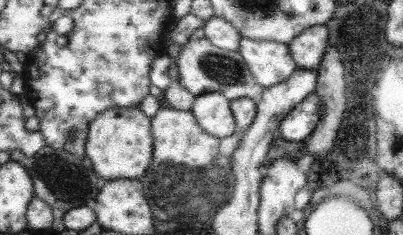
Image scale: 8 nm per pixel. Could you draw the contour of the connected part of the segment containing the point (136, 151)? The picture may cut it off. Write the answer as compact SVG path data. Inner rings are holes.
M112 108L92 120L86 136L85 156L92 161L93 172L105 181L118 178L134 180L151 166L153 142L151 118L146 117L140 108Z

